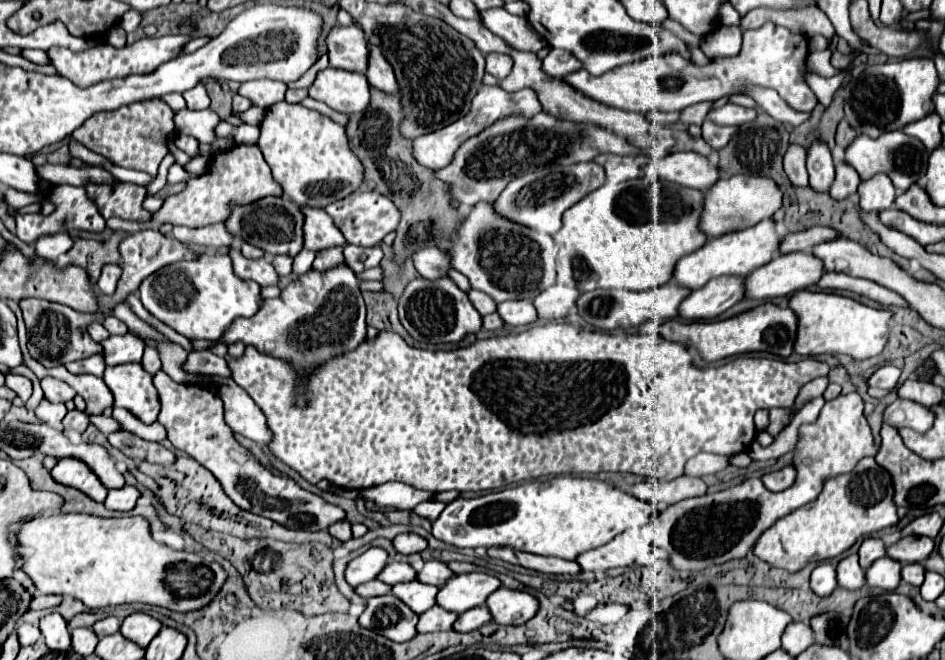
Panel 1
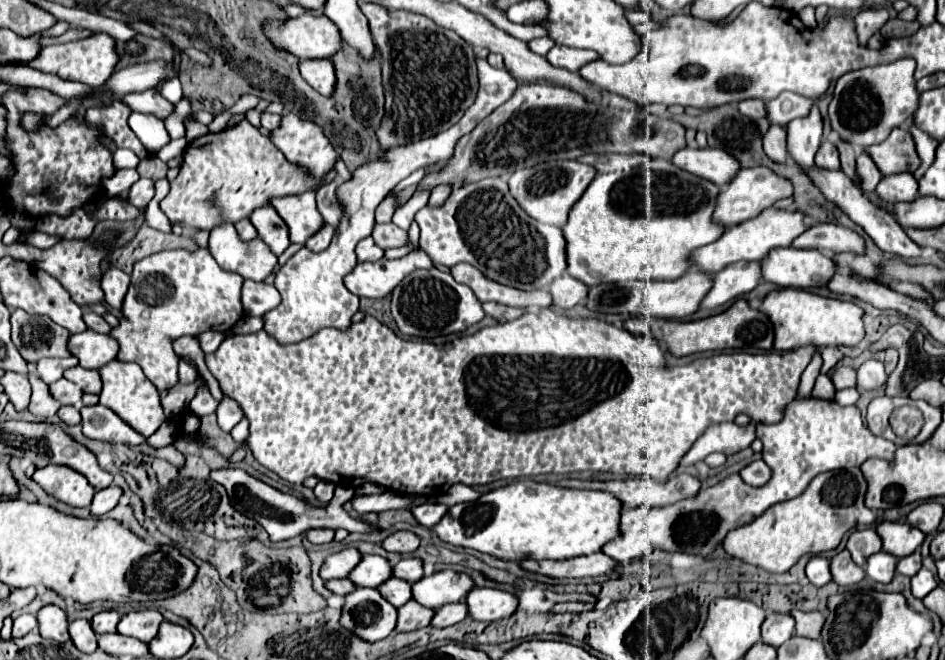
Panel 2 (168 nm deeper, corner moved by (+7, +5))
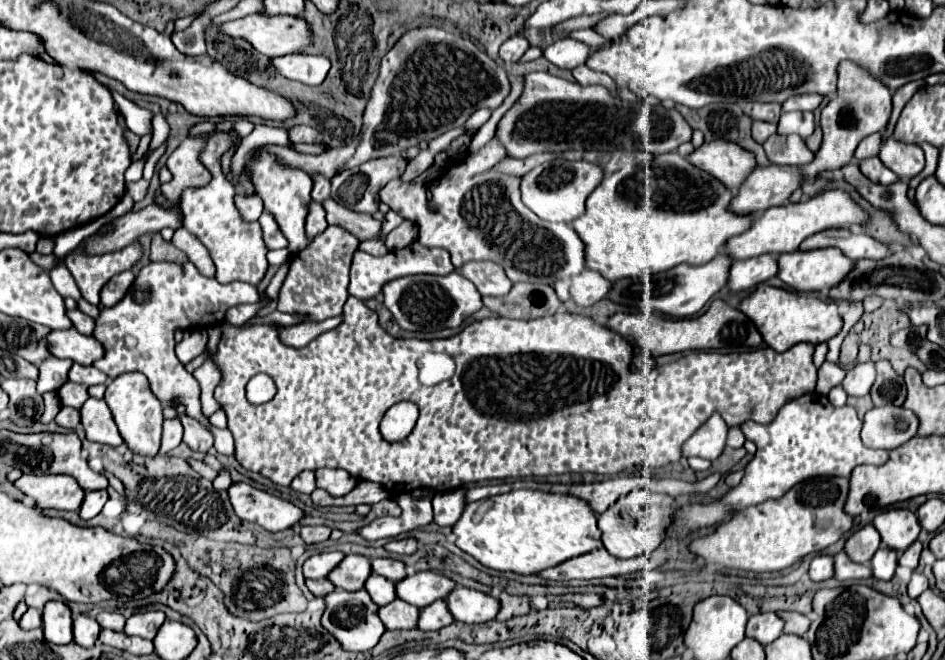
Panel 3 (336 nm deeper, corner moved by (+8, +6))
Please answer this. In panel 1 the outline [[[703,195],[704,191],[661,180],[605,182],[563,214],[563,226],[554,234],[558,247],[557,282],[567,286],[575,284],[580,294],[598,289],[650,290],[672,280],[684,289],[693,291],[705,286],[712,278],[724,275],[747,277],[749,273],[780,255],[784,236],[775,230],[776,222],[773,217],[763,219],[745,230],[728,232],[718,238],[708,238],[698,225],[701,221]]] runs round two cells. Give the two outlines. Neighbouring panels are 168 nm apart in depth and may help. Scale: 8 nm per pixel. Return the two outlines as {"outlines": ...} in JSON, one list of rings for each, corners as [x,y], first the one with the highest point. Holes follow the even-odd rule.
{"outlines":[[[[645,179],[605,182],[563,214],[563,226],[554,234],[558,249],[557,282],[575,284],[579,293],[598,289],[650,290],[672,281],[674,267],[683,256],[702,248],[708,240],[698,223],[701,221],[704,191],[673,182]]],[[[771,217],[761,220],[758,224],[745,228],[745,230],[728,232],[718,238],[708,238],[702,248],[679,259],[673,271],[674,283],[693,291],[705,286],[707,282],[712,281],[712,278],[724,275],[747,277],[749,273],[780,255],[780,245],[784,236],[777,233],[775,225],[776,222]]]]}

